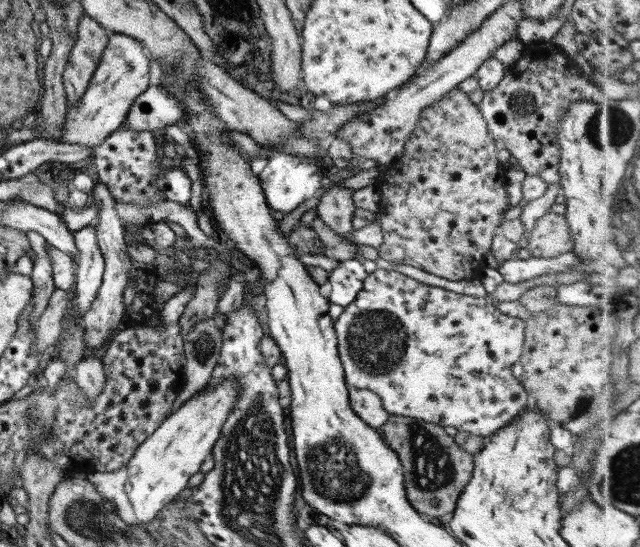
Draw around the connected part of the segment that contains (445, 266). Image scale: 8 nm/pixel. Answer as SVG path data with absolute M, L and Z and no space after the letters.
M457 87L446 92L441 98L433 101L428 107L421 109L417 122L414 124L413 130L406 138L401 157L395 159L388 170L383 171L376 178L373 186L379 193L378 212L380 215L380 226L382 229L382 242L376 247L378 257L387 262L395 262L395 264L407 264L413 268L419 268L427 274L445 278L445 280L463 280L472 278L473 272L477 272L479 268L486 266L485 255L489 251L492 236L495 229L501 222L501 217L510 207L509 196L505 190L505 176L502 167L497 163L498 144L487 132L486 122L479 112L478 105L469 101L467 94L460 91Z

